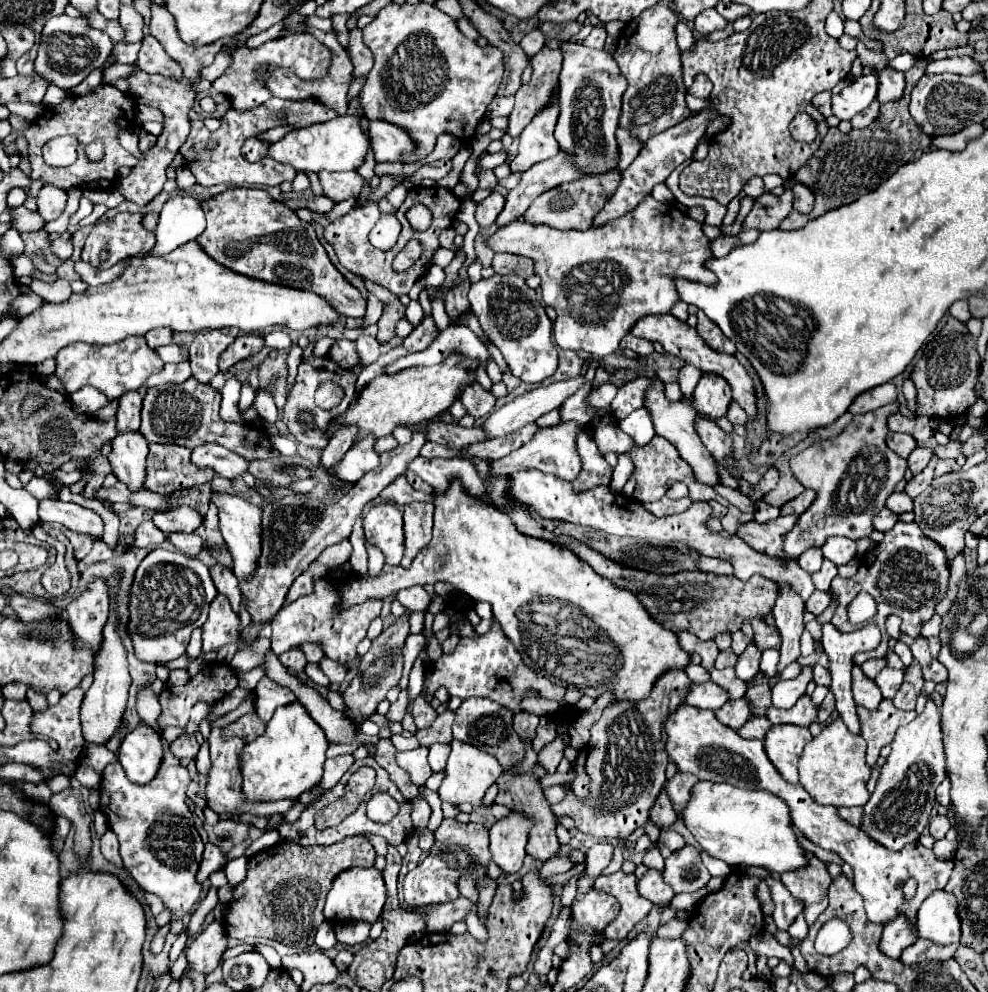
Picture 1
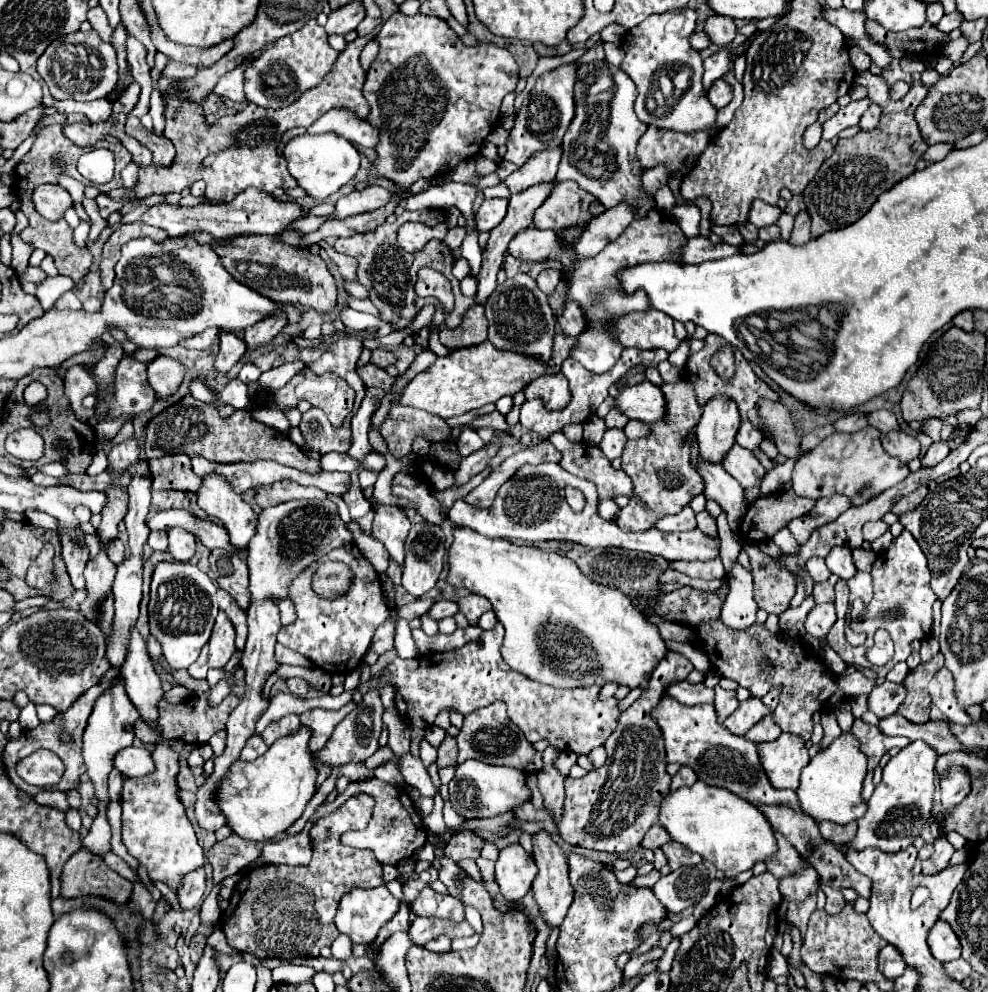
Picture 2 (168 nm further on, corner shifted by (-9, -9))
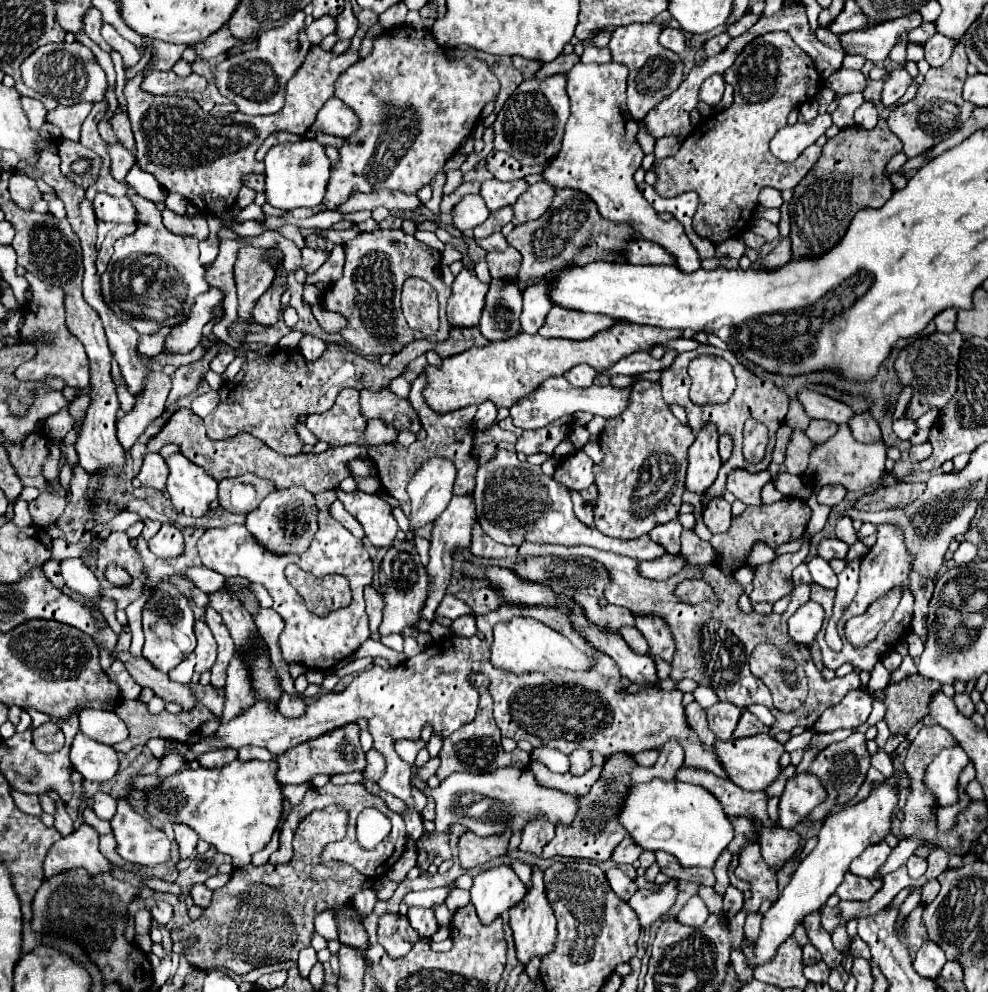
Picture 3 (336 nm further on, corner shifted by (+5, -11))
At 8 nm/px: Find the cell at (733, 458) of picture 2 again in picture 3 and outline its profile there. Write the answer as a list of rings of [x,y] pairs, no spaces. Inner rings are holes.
[[[738,470],[738,472],[732,472],[728,476],[726,490],[732,492],[746,506],[762,506],[760,490],[766,482],[770,482],[770,472],[750,474],[746,470]]]

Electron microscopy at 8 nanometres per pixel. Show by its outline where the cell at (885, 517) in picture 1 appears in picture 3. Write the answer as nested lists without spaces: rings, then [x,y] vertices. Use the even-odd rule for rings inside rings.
[[[840,518],[836,528],[834,528],[834,534],[838,540],[846,542],[848,546],[852,546],[856,542],[856,530],[852,528],[852,520],[850,518]]]

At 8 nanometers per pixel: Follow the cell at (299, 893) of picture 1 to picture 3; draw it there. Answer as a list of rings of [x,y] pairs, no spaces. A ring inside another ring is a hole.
[[[330,806],[318,812],[312,812],[306,820],[300,822],[296,836],[294,836],[294,856],[288,864],[262,864],[262,866],[242,866],[232,872],[232,880],[224,886],[214,890],[210,906],[202,912],[202,916],[190,924],[176,926],[172,930],[172,942],[186,942],[196,938],[196,942],[184,952],[186,960],[200,968],[200,970],[214,970],[214,968],[228,968],[238,976],[248,974],[254,968],[266,964],[278,964],[286,960],[296,960],[298,952],[310,946],[314,934],[314,914],[326,910],[328,906],[344,906],[348,900],[362,888],[370,884],[356,868],[348,864],[320,864],[320,850],[330,840],[340,840],[346,834],[346,810],[338,806]]]

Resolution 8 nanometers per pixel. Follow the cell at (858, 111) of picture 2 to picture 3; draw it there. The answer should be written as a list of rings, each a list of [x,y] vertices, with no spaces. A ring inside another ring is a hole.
[[[818,114],[814,120],[804,124],[796,122],[794,126],[784,126],[770,140],[770,152],[782,162],[794,162],[804,152],[804,148],[812,146],[830,126],[830,114]]]

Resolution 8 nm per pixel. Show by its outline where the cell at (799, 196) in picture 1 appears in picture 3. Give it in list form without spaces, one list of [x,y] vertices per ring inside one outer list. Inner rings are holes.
[[[782,238],[782,242],[764,258],[760,258],[752,268],[762,268],[762,270],[776,270],[786,266],[792,260],[790,256],[790,240]]]

